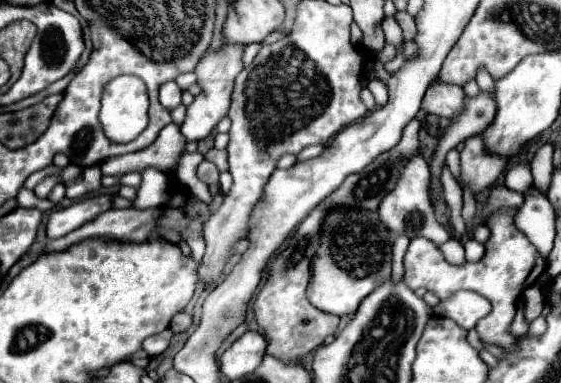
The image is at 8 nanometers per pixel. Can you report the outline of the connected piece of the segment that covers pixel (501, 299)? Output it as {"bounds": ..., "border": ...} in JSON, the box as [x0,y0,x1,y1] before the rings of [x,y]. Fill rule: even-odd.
{"bounds":[405,211,545,347],"border":[[[501,211],[497,215],[493,215],[493,219],[489,221],[489,229],[491,229],[491,237],[485,243],[485,255],[481,261],[477,263],[463,263],[463,265],[451,265],[445,261],[441,249],[437,245],[433,245],[429,239],[411,239],[409,249],[405,253],[405,261],[407,261],[407,285],[411,289],[419,289],[425,287],[429,291],[433,291],[439,299],[449,297],[451,293],[459,291],[459,289],[467,289],[467,291],[475,291],[479,295],[483,295],[485,299],[489,299],[491,303],[491,313],[487,317],[483,317],[479,321],[479,337],[487,343],[499,345],[499,347],[513,347],[515,337],[509,335],[507,327],[515,317],[515,309],[517,309],[517,299],[519,295],[531,287],[537,277],[545,271],[545,261],[541,259],[541,255],[537,253],[537,249],[531,245],[531,241],[517,231],[517,227],[513,225],[513,213],[511,211]],[[539,263],[543,263],[543,267],[535,267]]]}

